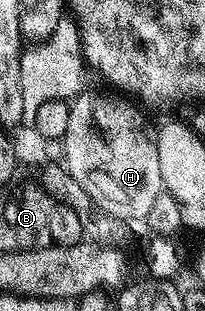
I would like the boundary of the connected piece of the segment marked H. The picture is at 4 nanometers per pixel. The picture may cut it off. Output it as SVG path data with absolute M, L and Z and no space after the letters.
M85 89L69 103L71 118L63 140L63 166L87 189L99 210L124 221L144 220L151 215L151 205L163 190L156 138L132 98L105 91Z

